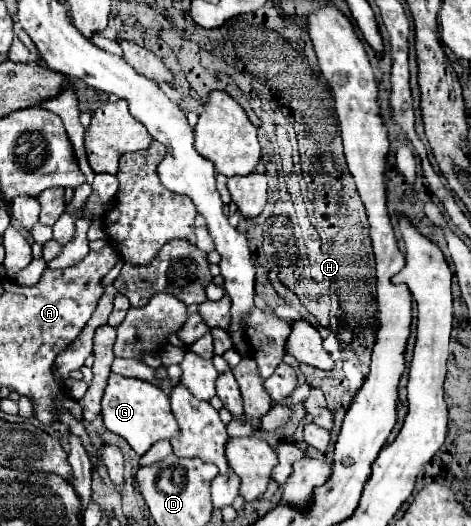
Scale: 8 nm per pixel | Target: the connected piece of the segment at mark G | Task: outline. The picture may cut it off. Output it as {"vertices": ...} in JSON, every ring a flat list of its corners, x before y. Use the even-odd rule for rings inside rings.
{"vertices":[[110,374,104,396,102,396,102,418,104,418,104,426,122,436,136,454,144,454,148,452,148,448,166,438,174,438,178,436,178,424,174,420,174,414,170,410,170,398,168,394,164,394,158,386,142,382,138,378,126,378,120,374]]}

